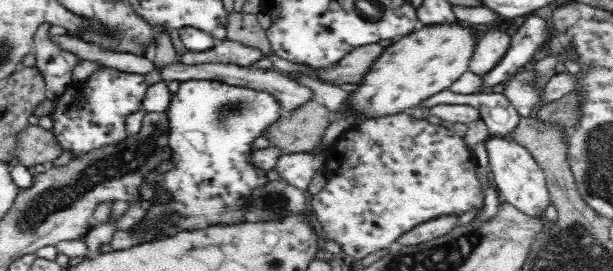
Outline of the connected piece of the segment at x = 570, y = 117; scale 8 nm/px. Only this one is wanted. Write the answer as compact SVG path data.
M573 91L563 95L563 97L543 105L536 112L539 121L545 123L556 123L561 127L577 125L579 121L579 99L578 91Z

